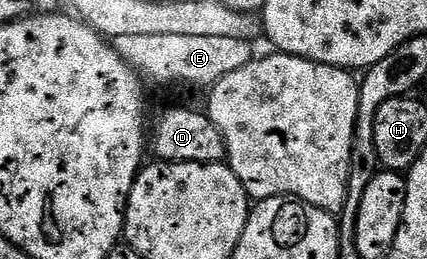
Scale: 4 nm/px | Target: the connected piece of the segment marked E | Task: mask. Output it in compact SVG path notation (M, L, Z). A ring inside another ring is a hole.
M118 36L112 40L117 54L134 70L144 73L160 82L184 82L194 86L209 88L231 72L244 68L245 64L253 61L256 52L253 43L229 39L228 36Z

